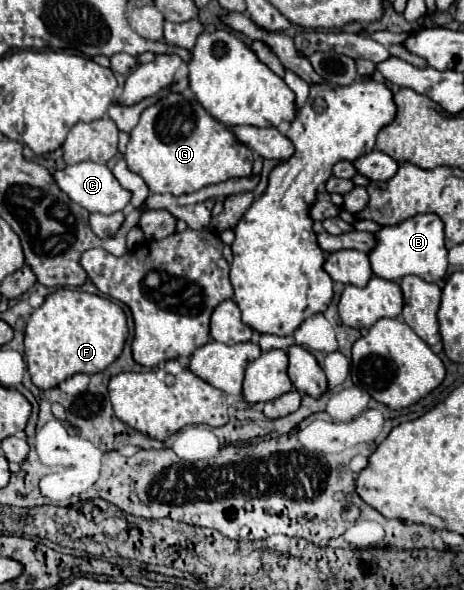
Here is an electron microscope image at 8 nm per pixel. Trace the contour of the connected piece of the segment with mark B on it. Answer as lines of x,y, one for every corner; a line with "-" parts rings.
414,215
398,225
382,227
374,233
374,249
368,251
370,267
376,277
398,281
404,275
416,275
424,281
440,281
448,269
448,251
444,247
444,225
432,215

